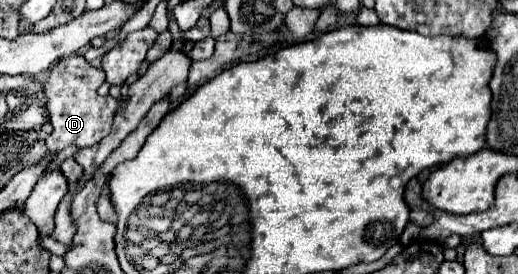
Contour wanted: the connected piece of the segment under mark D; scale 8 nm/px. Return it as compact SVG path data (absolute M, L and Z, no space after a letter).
M71 55L67 59L61 59L57 65L51 67L49 79L43 87L43 95L47 99L45 101L47 119L53 125L53 133L47 135L45 143L53 155L57 155L69 145L75 145L77 149L91 147L111 131L111 123L117 111L117 99L113 99L111 95L101 97L97 93L103 81L105 81L103 71L95 69L81 55Z

